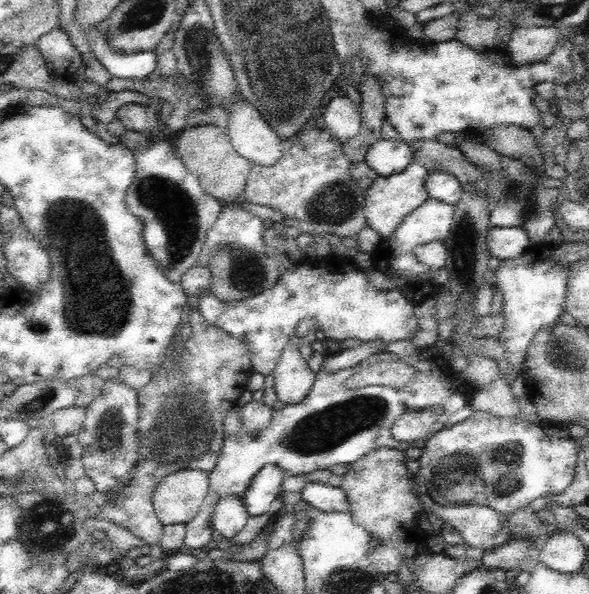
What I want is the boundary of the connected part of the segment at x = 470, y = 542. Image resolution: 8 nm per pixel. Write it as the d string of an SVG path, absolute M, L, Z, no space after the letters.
M433 502L426 511L455 527L463 536L466 547L480 547L483 551L489 551L511 539L508 517L488 505L441 505Z

